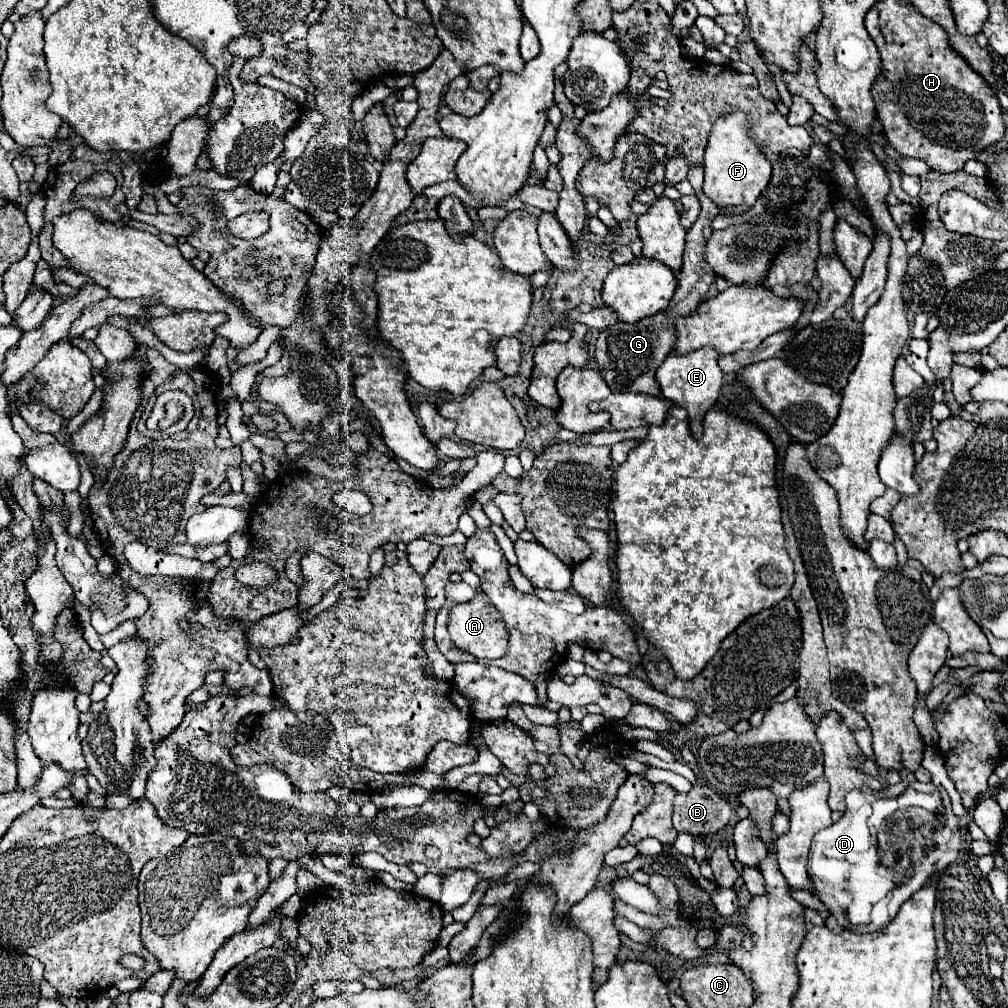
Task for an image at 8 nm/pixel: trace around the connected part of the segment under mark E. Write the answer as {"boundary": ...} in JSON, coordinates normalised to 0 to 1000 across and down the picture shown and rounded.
{"boundary":[[[694,345],[688,347],[681,353],[673,353],[673,351],[665,351],[657,363],[651,369],[651,377],[657,385],[657,393],[677,405],[681,405],[683,409],[683,417],[685,417],[685,429],[688,435],[696,435],[696,417],[698,411],[708,403],[714,385],[716,385],[716,367],[710,361],[712,351],[706,345]]]}

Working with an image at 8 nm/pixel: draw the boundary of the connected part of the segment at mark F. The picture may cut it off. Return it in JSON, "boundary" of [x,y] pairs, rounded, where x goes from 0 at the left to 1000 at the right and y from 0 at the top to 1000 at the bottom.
{"boundary":[[[736,113],[712,117],[702,133],[696,190],[712,206],[738,204],[736,210],[742,210],[746,202],[752,198],[752,194],[760,188],[764,175],[766,175],[766,163],[756,155],[756,151],[752,151],[752,145],[748,145],[748,139],[744,139],[744,135],[740,133],[740,117]]]}

